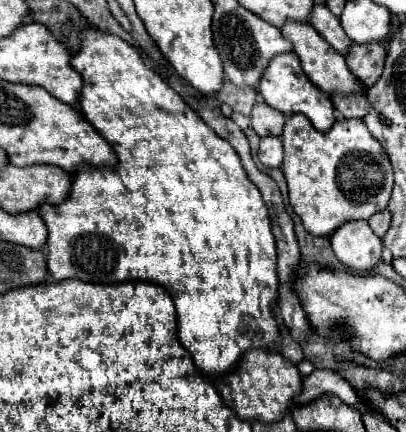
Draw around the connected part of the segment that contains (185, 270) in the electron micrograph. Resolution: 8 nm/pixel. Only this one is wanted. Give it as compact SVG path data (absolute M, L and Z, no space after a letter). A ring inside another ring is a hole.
M88 28L84 32L82 38L82 48L76 52L76 56L72 56L72 66L82 74L84 78L84 88L82 88L82 96L80 96L80 112L86 116L86 120L106 138L106 142L114 148L116 156L118 156L118 166L116 168L80 168L72 180L72 192L70 198L66 198L64 204L60 206L50 206L44 204L40 208L42 220L48 226L48 270L54 276L56 282L66 280L66 278L78 278L84 282L98 282L98 284L118 284L118 282L130 282L130 280L144 280L144 282L152 282L158 284L162 288L166 288L174 300L176 306L176 314L178 314L178 338L180 344L190 352L194 366L198 368L198 372L204 378L210 378L212 382L216 382L218 378L222 378L226 372L236 370L238 364L242 362L242 356L255 348L268 346L268 350L280 348L282 344L282 332L276 324L274 318L274 304L278 300L278 256L276 256L276 240L272 236L272 224L270 224L270 216L268 216L268 208L266 204L262 204L262 196L258 192L258 188L254 188L254 184L250 182L250 178L244 172L244 166L240 162L240 156L236 154L236 150L224 140L220 138L202 118L200 114L188 104L184 102L184 98L174 92L164 78L154 72L140 56L140 52L130 46L128 42L124 42L118 36L100 32L96 28Z

